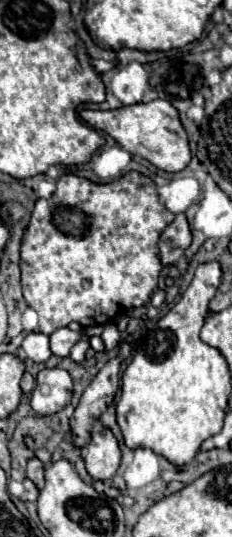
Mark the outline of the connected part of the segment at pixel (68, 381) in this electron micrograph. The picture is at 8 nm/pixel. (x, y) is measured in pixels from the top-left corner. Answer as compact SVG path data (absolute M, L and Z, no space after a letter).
M60 367L42 369L32 391L32 409L38 415L52 415L66 407L72 399L72 377Z

